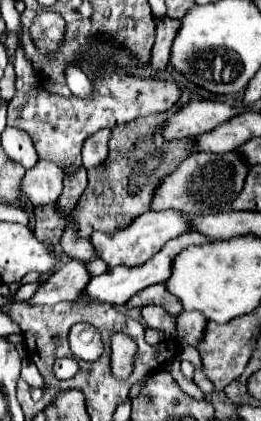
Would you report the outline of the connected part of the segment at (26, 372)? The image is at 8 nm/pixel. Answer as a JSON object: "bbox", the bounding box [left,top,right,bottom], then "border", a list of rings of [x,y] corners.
{"bbox":[22,358,44,390],"border":[[[28,358],[22,360],[22,380],[26,380],[30,386],[36,386],[36,388],[44,390],[44,380],[42,380],[38,368],[34,366],[34,362],[28,360]]]}

